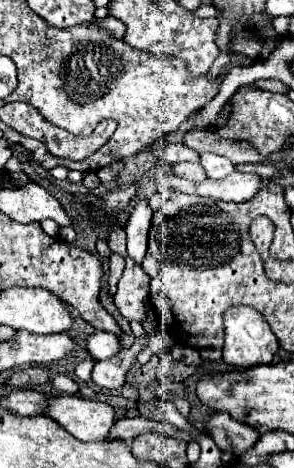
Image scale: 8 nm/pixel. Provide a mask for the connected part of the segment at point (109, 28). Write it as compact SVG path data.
M106 16L106 18L102 18L102 20L90 20L88 22L88 26L90 24L94 24L96 28L104 28L108 34L112 34L112 36L116 36L116 38L124 38L124 24L118 20L118 18L112 18L112 16Z

